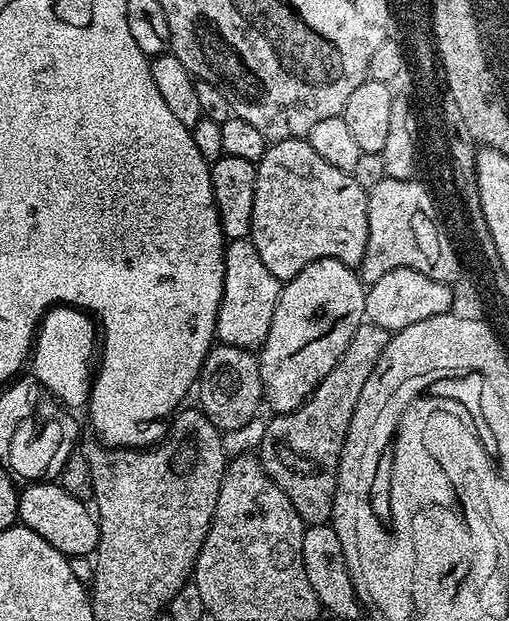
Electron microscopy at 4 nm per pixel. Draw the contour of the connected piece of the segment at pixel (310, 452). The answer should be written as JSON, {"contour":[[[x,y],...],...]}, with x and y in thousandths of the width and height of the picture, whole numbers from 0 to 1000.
{"contour":[[[713,519],[699,538],[692,538],[692,551],[684,551],[684,564],[676,564],[668,583],[660,583],[660,589],[644,596],[637,615],[621,622],[613,636],[580,663],[538,667],[523,676],[517,709],[505,718],[503,733],[515,746],[519,763],[527,763],[527,770],[534,770],[534,776],[542,776],[542,783],[550,783],[558,795],[566,795],[574,815],[582,815],[589,834],[603,845],[650,842],[664,781],[664,746],[672,736],[672,720],[688,691],[692,667],[699,660],[699,647],[707,647],[707,628],[715,615],[723,615],[723,602],[731,602],[747,570],[754,570],[768,539],[770,536],[747,525]]]}

